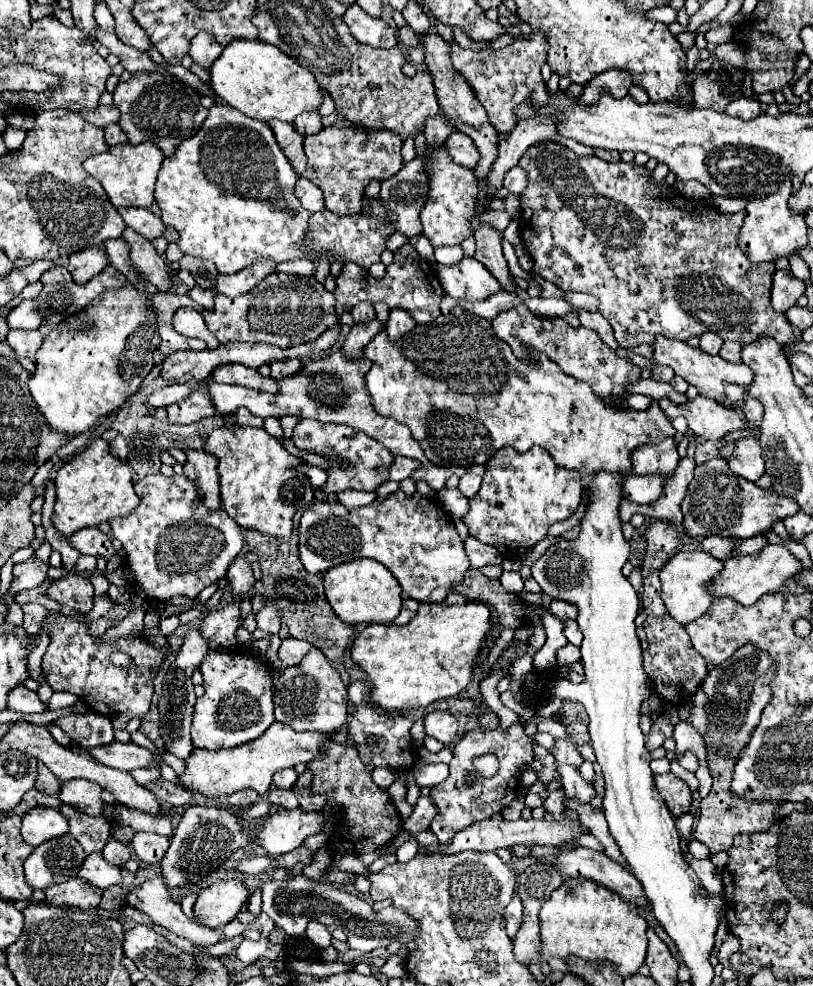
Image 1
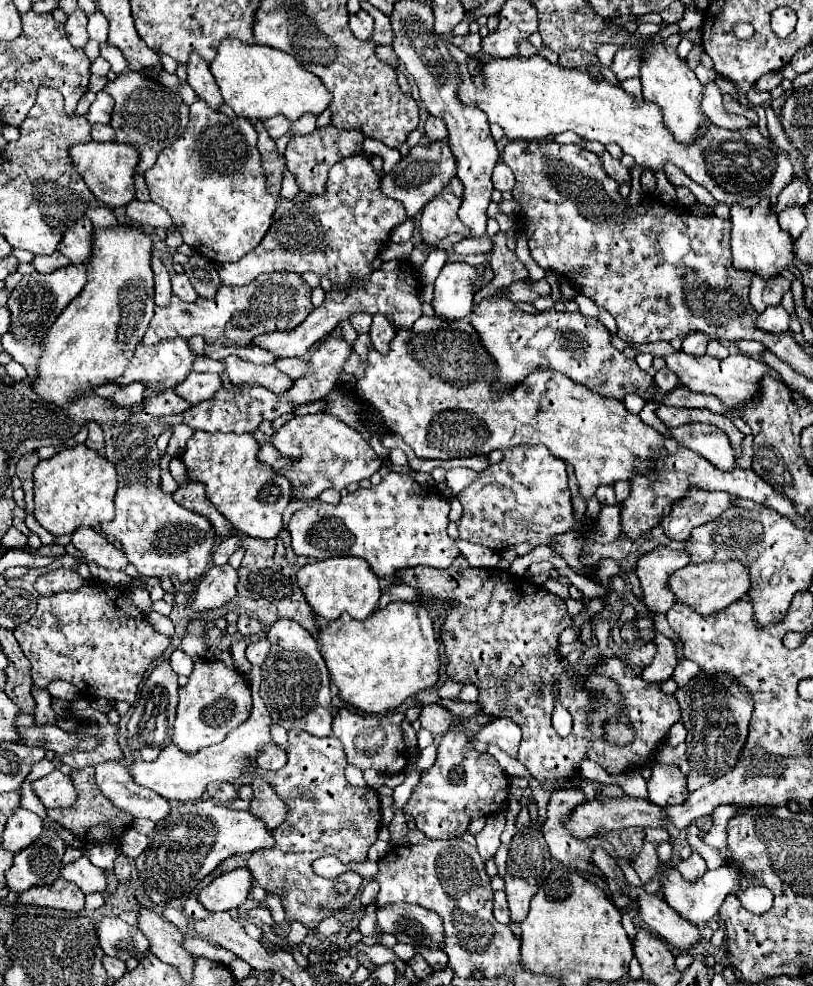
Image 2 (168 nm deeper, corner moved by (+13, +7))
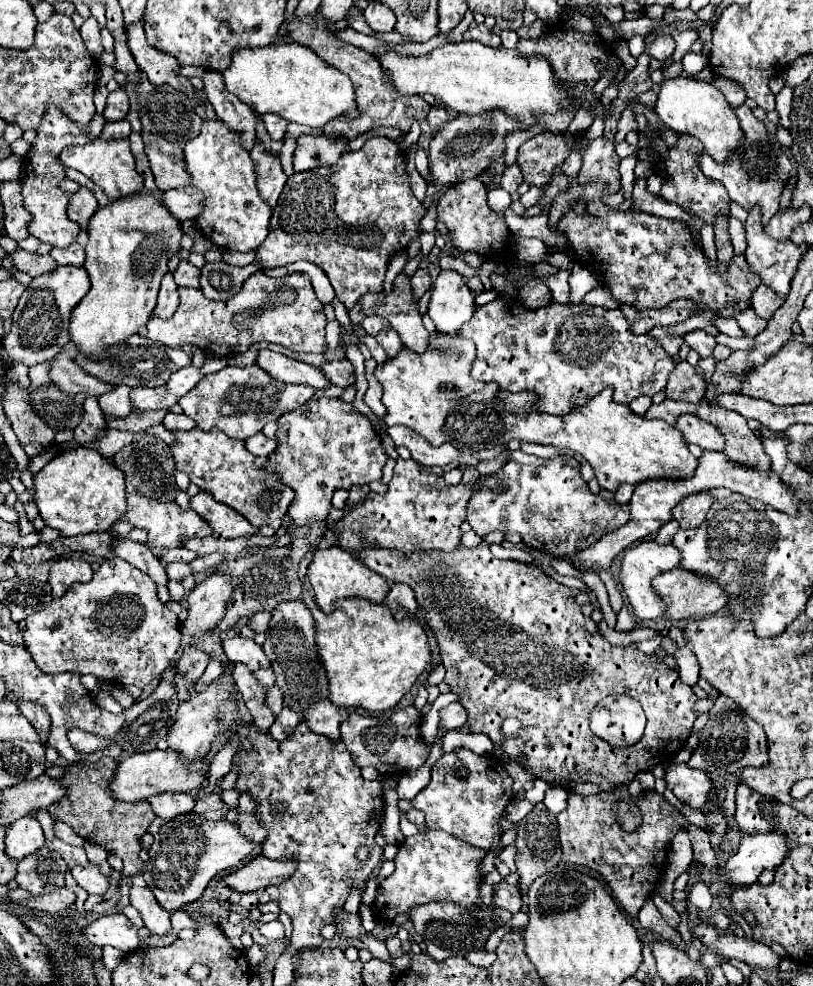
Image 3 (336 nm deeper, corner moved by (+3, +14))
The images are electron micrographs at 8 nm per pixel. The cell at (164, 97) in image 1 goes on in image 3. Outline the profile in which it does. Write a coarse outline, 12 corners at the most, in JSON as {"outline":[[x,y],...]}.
{"outline":[[139,84],[145,154],[161,192],[191,184],[183,148],[203,120],[187,94]]}

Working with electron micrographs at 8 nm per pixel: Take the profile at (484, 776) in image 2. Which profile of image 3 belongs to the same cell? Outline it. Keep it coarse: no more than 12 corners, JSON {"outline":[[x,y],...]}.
{"outline":[[443,754],[411,800],[427,828],[493,848],[513,800],[503,762]]}

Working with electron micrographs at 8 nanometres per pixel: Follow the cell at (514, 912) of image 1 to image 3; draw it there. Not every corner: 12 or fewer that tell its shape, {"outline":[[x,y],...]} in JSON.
{"outline":[[493,886],[493,902],[511,914],[521,910],[517,886]]}

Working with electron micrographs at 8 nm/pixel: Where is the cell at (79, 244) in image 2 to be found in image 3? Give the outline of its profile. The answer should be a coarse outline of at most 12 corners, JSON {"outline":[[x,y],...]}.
{"outline":[[81,186],[67,206],[67,216],[83,230],[99,208],[91,190]]}

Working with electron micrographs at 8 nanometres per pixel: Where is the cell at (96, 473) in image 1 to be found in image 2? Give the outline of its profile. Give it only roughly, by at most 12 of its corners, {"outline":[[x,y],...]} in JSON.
{"outline":[[83,443],[35,467],[51,535],[115,517],[117,471]]}

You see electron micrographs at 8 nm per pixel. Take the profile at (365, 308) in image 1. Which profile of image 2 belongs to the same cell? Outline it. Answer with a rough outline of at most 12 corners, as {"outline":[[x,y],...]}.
{"outline":[[353,313],[349,317],[357,333],[369,331],[371,315]]}

